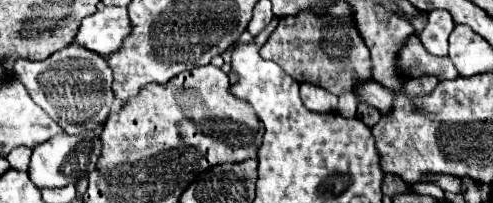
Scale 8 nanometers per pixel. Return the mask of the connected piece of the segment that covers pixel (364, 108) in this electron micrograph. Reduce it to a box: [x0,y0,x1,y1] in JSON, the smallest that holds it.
[357,103,381,125]

